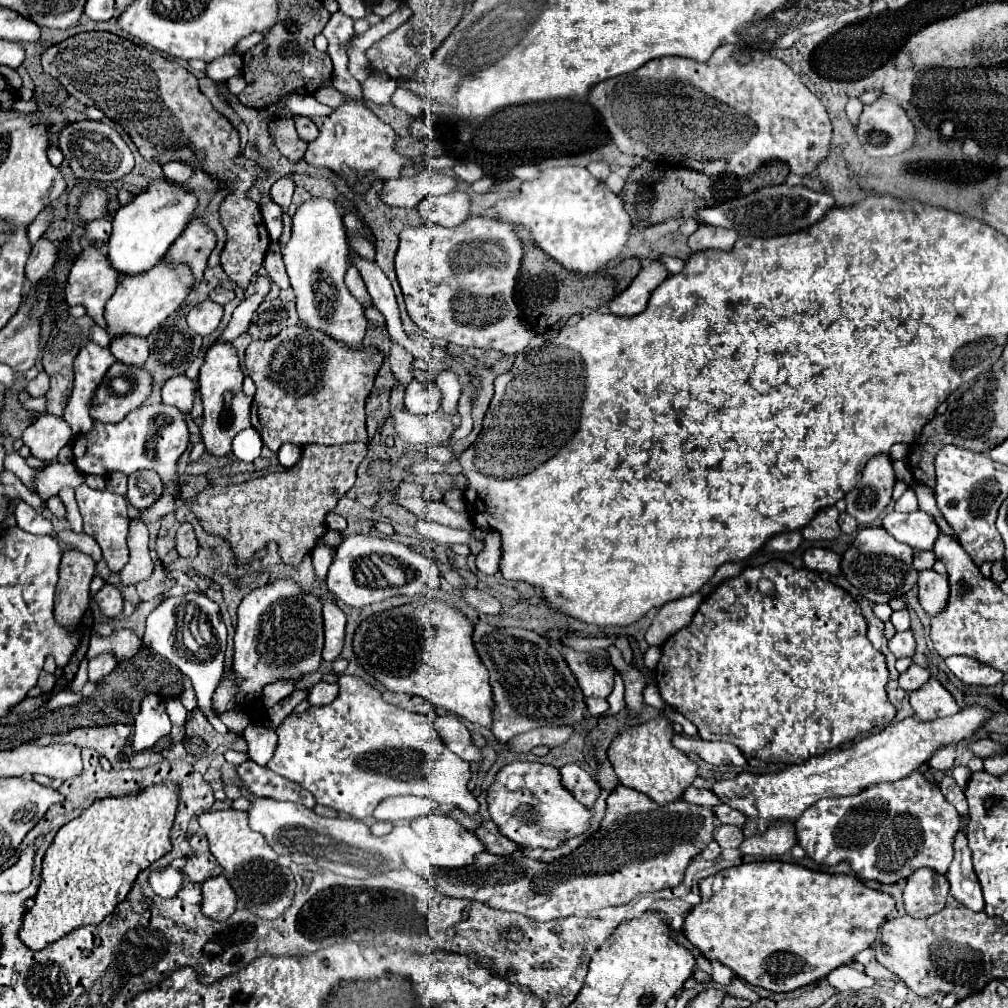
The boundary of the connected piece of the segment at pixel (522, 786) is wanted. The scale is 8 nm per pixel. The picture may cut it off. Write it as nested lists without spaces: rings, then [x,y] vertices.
[[[512,762],[504,766],[496,774],[486,800],[490,816],[500,832],[526,848],[554,850],[568,838],[582,836],[592,820],[590,808],[582,806],[572,792],[562,786],[560,770],[540,762]]]

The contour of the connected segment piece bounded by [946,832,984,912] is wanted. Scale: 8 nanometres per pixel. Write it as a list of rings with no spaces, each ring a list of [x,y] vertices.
[[[958,832],[954,842],[954,860],[948,868],[946,880],[950,884],[950,896],[954,896],[960,904],[964,904],[970,910],[984,910],[982,890],[978,884],[978,878],[972,870],[972,856],[966,840],[966,832]]]

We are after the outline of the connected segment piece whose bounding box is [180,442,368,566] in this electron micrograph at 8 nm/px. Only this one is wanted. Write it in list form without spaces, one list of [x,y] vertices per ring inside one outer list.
[[[358,442],[342,446],[304,444],[302,458],[292,468],[232,486],[208,484],[192,500],[184,496],[180,496],[180,500],[190,506],[208,534],[222,536],[230,542],[240,566],[248,566],[252,556],[270,542],[278,544],[278,554],[286,564],[300,564],[302,558],[312,552],[320,534],[324,534],[324,516],[334,510],[336,502],[354,486],[356,470],[366,454],[368,446]]]

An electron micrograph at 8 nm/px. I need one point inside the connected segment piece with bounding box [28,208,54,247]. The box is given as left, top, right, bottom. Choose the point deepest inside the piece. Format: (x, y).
(44, 220)

